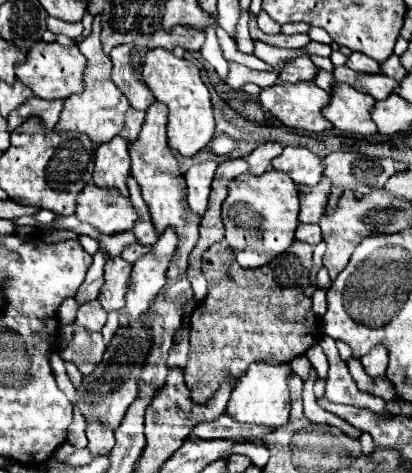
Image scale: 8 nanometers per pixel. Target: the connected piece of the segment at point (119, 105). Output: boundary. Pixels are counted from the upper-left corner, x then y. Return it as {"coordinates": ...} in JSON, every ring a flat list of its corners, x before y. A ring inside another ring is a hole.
{"coordinates":[[94,17,92,33,78,45,78,49,86,57,84,91,80,95,68,97,68,101,64,101,64,109,60,113,60,121,54,127,54,131,56,133,72,131,72,133,78,133,78,135,88,135,92,143,102,145,102,143,110,141,112,137,116,137,124,129,124,113,126,113,126,109,130,105,128,105,128,99,120,93,120,89,116,89,116,85,110,79,112,61,102,51,102,43,100,43,100,17]]}

